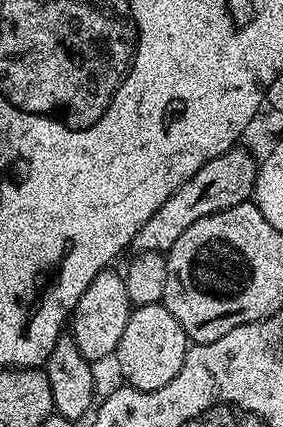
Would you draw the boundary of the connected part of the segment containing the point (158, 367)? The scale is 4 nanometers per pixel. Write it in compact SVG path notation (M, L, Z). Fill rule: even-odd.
M165 304L135 306L131 309L128 328L124 328L124 336L120 336L120 344L116 351L118 370L123 374L125 385L134 386L138 390L155 390L164 388L176 372L184 364L184 356L188 349L188 339L184 328L168 312Z

